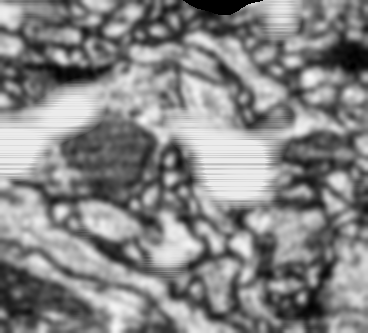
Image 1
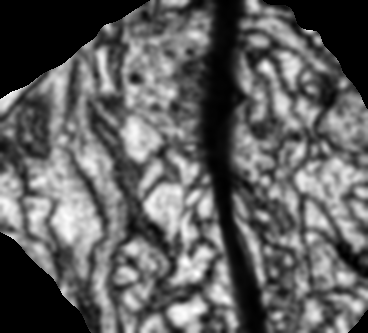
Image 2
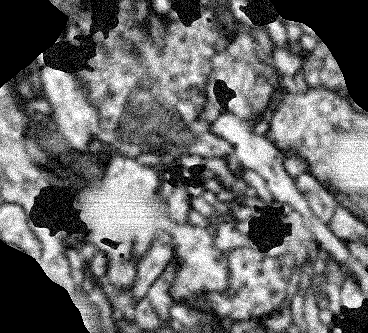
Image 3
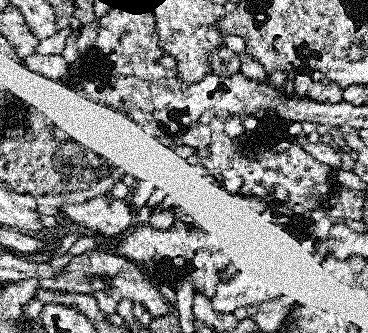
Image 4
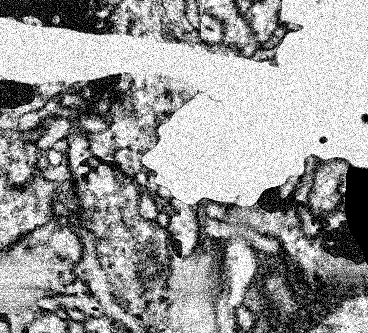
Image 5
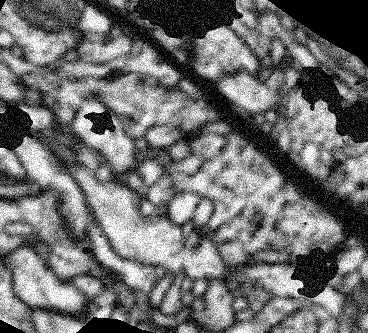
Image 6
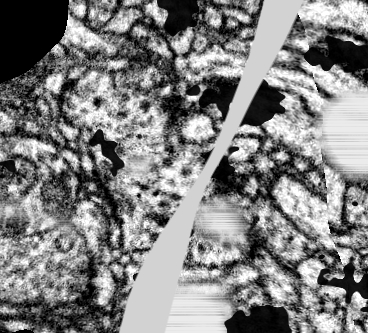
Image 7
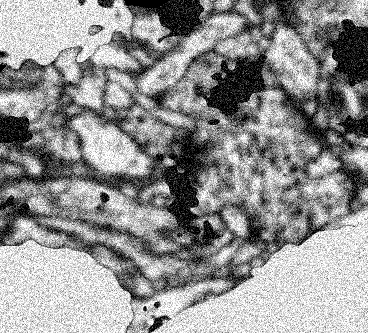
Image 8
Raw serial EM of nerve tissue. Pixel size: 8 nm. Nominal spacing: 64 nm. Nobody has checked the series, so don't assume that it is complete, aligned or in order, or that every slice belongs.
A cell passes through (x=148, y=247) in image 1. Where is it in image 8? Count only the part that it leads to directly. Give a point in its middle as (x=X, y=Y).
(x=113, y=153)

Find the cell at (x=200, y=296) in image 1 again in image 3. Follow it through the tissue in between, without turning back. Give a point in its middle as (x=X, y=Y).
(x=99, y=265)

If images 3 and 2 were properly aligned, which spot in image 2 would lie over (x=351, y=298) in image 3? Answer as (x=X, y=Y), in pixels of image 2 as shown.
(x=315, y=319)

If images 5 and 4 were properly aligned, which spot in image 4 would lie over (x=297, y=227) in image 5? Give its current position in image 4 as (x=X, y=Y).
(x=49, y=291)

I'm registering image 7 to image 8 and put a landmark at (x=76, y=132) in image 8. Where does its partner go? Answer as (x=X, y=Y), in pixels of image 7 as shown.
(x=346, y=221)

